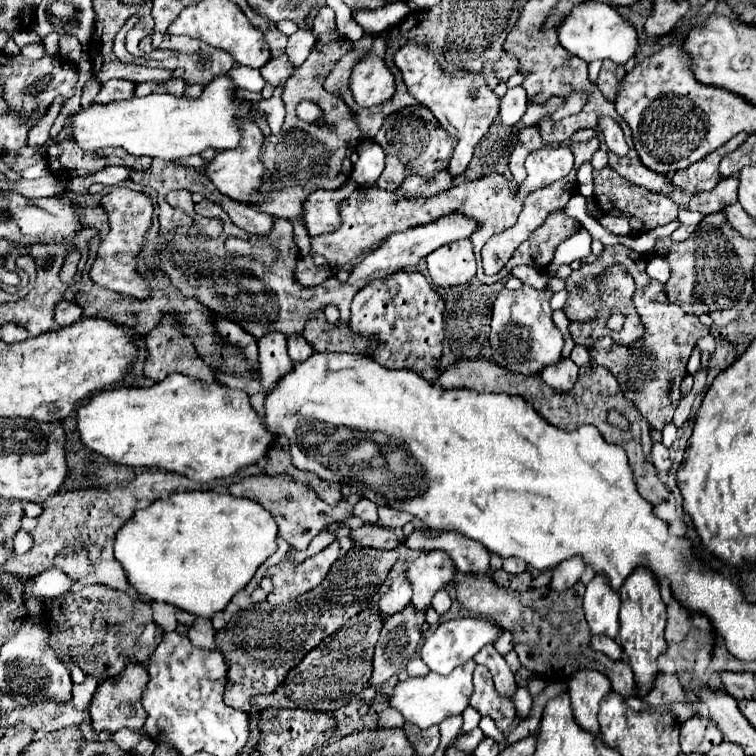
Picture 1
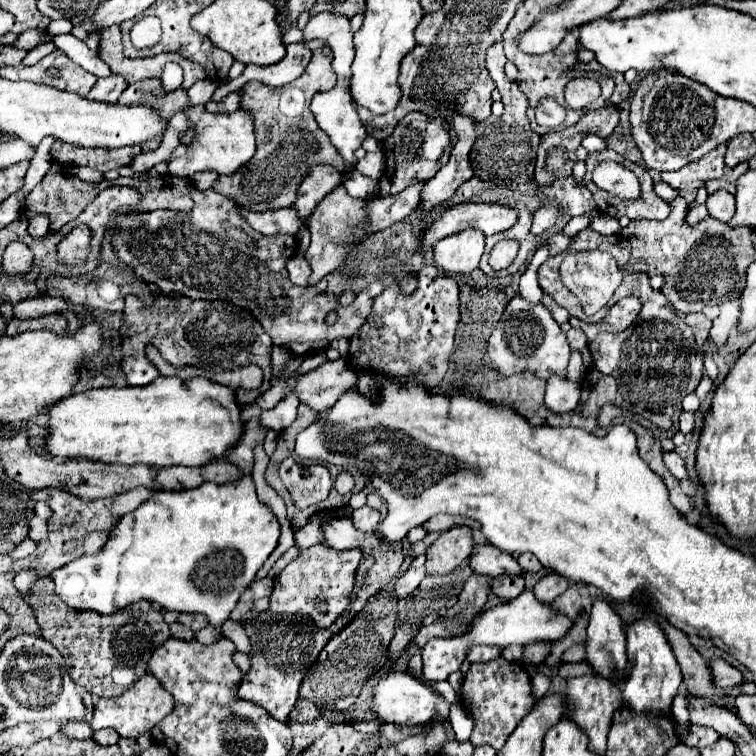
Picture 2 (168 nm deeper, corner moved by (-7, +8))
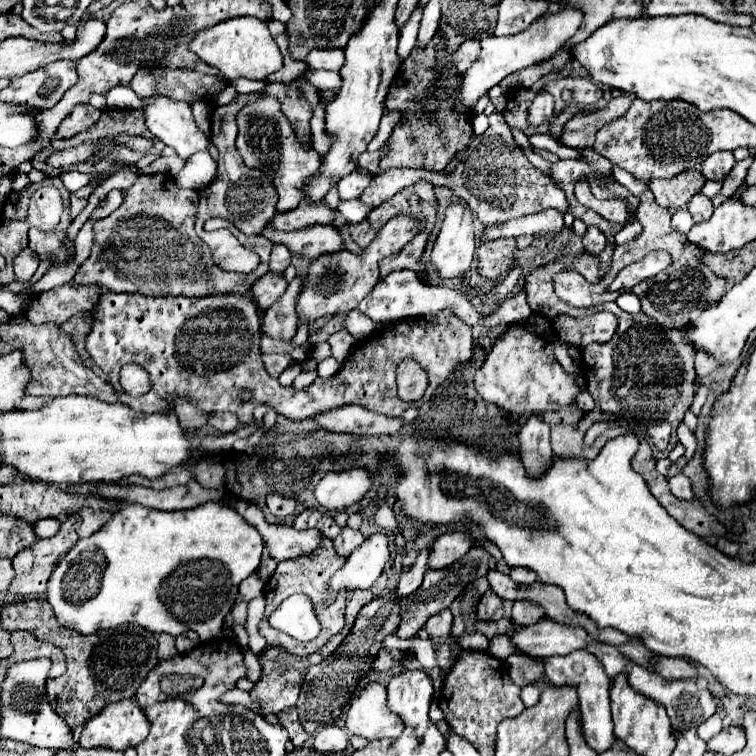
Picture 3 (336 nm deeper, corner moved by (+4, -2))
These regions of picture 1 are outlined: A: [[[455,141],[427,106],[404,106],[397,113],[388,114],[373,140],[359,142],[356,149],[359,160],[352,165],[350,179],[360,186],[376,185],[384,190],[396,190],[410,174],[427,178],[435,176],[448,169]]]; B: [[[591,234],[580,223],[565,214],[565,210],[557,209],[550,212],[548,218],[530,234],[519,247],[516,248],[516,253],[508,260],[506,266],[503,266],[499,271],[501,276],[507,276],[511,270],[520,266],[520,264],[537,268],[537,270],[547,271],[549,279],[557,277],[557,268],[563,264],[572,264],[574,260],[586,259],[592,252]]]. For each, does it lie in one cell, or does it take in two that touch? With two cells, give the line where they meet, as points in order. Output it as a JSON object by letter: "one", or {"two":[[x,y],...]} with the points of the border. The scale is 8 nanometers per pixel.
{"A":{"two":[[373,139],[382,149],[385,156],[385,165],[376,179],[376,184]]},"B":{"two":[[580,228],[567,237],[554,250],[547,270]]}}

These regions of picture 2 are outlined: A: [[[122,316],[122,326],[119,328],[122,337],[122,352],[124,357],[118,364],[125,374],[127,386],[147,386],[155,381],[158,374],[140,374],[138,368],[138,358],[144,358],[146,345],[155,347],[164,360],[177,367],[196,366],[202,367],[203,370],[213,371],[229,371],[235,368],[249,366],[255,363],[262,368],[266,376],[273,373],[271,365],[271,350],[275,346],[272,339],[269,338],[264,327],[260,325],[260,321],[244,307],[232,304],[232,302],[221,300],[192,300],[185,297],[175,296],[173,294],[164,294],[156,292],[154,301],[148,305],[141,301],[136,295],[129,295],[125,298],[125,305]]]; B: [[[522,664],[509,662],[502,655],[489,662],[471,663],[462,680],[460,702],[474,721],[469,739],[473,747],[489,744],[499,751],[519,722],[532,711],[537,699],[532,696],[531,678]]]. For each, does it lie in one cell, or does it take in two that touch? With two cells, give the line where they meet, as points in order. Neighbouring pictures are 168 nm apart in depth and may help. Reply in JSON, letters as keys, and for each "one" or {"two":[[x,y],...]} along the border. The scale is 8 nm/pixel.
{"A":"one","B":"one"}

